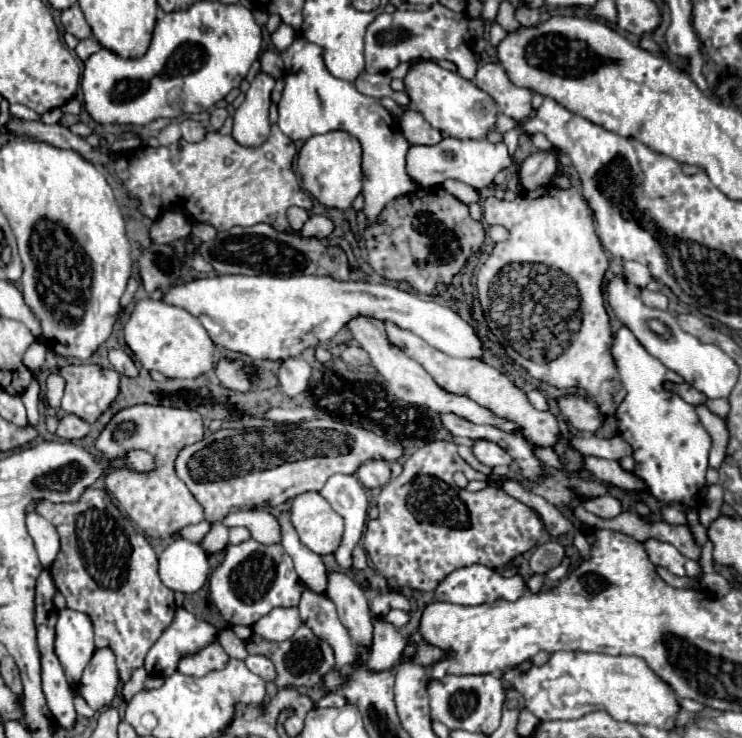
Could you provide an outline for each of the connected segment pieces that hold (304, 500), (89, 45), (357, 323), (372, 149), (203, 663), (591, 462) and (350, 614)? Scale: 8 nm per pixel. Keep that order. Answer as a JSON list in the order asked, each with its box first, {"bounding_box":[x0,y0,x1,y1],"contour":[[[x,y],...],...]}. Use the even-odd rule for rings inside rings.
[{"bounding_box":[290,492,344,556],"contour":[[[318,492],[296,496],[292,500],[290,518],[300,536],[300,542],[306,544],[312,552],[320,556],[334,554],[340,546],[344,520]]]},{"bounding_box":[74,38,102,60],"contour":[[[86,38],[86,40],[80,40],[78,42],[78,46],[74,48],[74,52],[76,52],[76,56],[80,58],[80,60],[86,60],[88,56],[92,56],[96,50],[100,50],[102,46],[94,40],[94,38]]]},{"bounding_box":[346,316,518,432],"contour":[[[356,316],[352,318],[346,328],[352,332],[354,340],[370,354],[370,360],[372,360],[372,366],[384,376],[384,380],[388,382],[392,394],[396,394],[396,398],[408,402],[408,404],[416,404],[416,406],[426,406],[430,410],[436,410],[436,412],[452,412],[452,414],[458,414],[470,422],[476,422],[476,424],[490,424],[490,426],[496,426],[500,430],[506,430],[506,432],[516,432],[518,426],[508,422],[508,420],[502,420],[502,418],[496,418],[490,410],[484,410],[482,406],[478,406],[476,402],[472,402],[470,398],[460,398],[456,394],[448,394],[446,390],[440,390],[440,386],[436,386],[436,382],[432,382],[430,374],[426,374],[426,370],[412,358],[408,358],[400,348],[396,348],[388,336],[386,336],[386,330],[384,330],[384,324],[376,318],[366,318],[366,316]]]},{"bounding_box":[278,36,416,222],"contour":[[[298,36],[284,52],[284,92],[278,102],[278,126],[292,140],[308,140],[314,134],[324,134],[332,130],[344,130],[360,140],[362,144],[362,172],[364,172],[364,214],[374,222],[384,210],[384,206],[416,190],[416,184],[408,178],[404,166],[404,154],[408,150],[408,140],[400,134],[400,128],[394,124],[388,110],[380,100],[364,96],[356,90],[352,82],[340,80],[328,72],[322,58],[322,48]]]},{"bounding_box":[178,642,228,676],"contour":[[[212,642],[210,646],[206,646],[202,652],[198,652],[196,656],[186,656],[180,660],[178,664],[178,672],[186,674],[186,676],[206,676],[214,670],[222,670],[228,664],[228,654],[222,650],[222,646],[218,642]]]},{"bounding_box":[584,456,644,490],"contour":[[[594,456],[584,458],[584,468],[594,474],[598,480],[614,484],[622,490],[644,490],[644,482],[636,478],[632,472],[626,472],[616,460],[602,460]]]},{"bounding_box":[326,572,372,646],"contour":[[[332,572],[328,576],[326,596],[336,604],[338,616],[346,626],[350,638],[362,646],[372,646],[372,614],[368,610],[366,596],[358,584],[354,584],[344,572]]]}]

